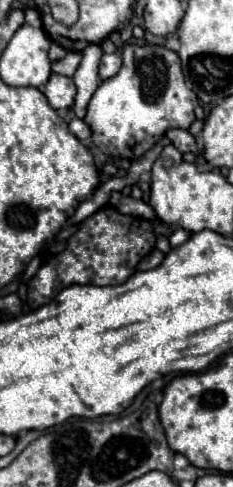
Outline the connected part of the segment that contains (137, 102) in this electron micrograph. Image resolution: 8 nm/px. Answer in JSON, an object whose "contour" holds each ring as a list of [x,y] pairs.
{"contour":[[[132,44],[124,50],[120,72],[104,80],[90,98],[84,122],[92,130],[92,142],[104,154],[136,160],[170,128],[188,128],[196,106],[198,96],[186,86],[176,52],[156,44]]]}

